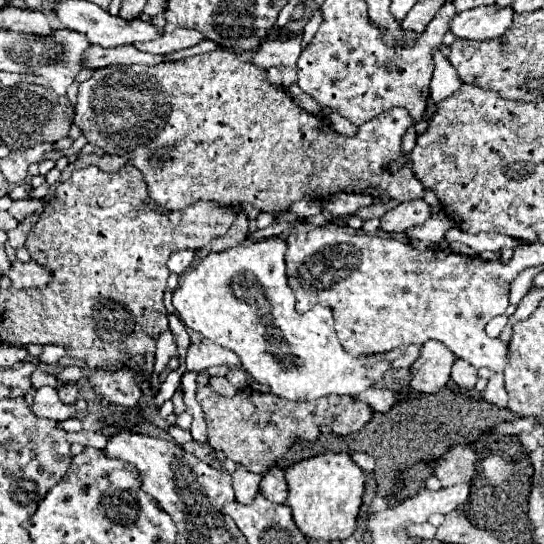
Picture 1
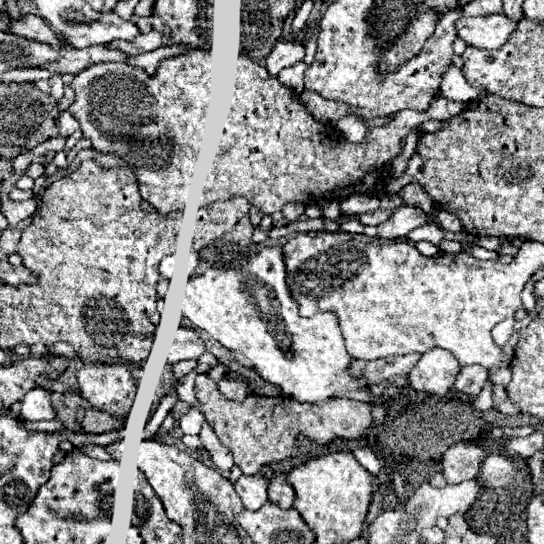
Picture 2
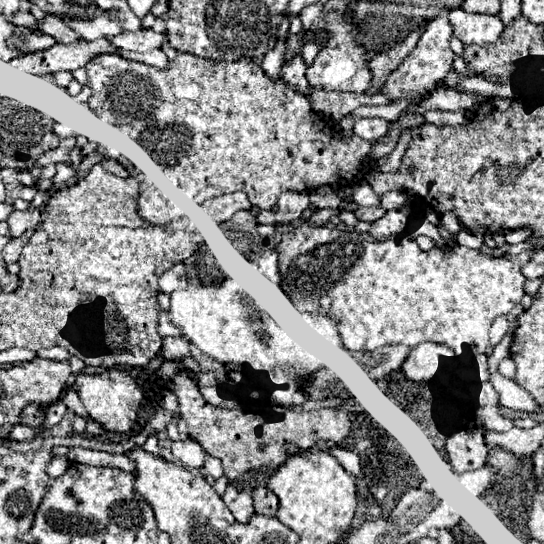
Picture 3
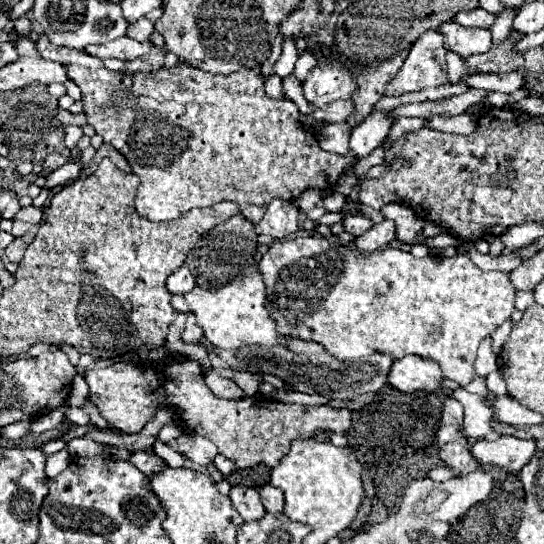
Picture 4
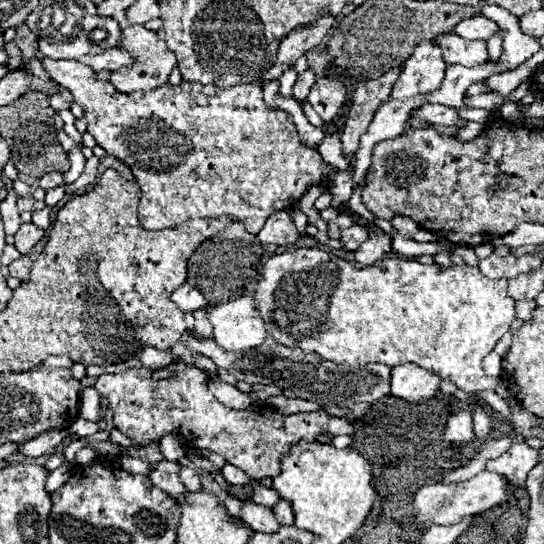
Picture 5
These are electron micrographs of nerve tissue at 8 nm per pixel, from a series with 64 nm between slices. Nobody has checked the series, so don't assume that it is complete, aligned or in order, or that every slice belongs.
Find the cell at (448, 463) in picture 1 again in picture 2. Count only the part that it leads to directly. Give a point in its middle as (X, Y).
(463, 461)

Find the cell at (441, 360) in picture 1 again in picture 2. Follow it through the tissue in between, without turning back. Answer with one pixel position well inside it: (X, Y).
(436, 372)

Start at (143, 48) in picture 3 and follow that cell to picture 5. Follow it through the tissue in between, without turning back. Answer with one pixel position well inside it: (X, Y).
(112, 60)

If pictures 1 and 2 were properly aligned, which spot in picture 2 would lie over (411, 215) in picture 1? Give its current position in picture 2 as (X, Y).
(417, 216)

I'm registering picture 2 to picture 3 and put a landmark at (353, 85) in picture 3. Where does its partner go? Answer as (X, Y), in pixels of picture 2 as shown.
(351, 94)

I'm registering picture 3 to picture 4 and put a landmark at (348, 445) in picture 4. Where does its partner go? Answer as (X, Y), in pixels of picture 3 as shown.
(342, 452)

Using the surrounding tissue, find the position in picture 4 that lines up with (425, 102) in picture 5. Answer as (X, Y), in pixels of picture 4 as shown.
(424, 97)

